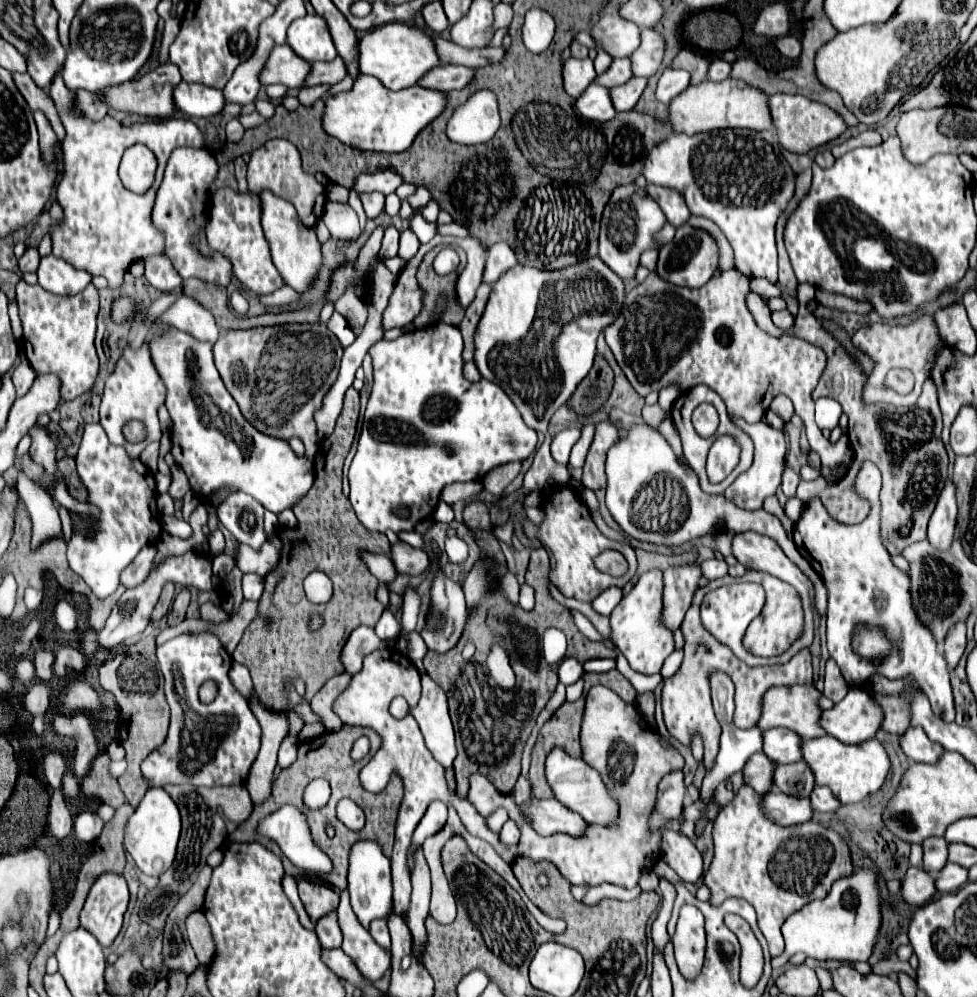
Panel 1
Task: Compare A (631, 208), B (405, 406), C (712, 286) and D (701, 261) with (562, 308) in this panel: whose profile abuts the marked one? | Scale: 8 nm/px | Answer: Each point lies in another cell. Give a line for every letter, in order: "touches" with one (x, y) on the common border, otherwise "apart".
A: touches (609, 268)
B: touches (512, 402)
C: touches (618, 312)
D: apart

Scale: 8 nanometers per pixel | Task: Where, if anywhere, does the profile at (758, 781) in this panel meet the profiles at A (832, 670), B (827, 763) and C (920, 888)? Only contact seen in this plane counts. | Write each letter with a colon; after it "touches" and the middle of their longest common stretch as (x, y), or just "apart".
A: apart
B: apart
C: apart

